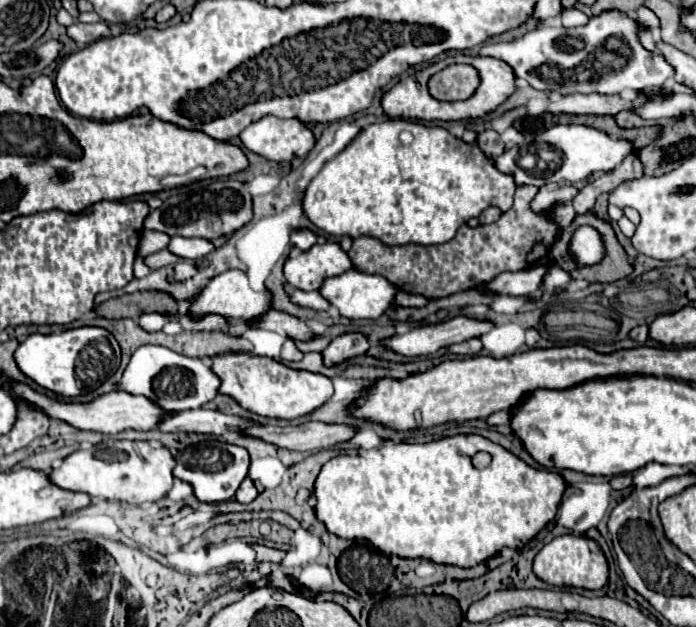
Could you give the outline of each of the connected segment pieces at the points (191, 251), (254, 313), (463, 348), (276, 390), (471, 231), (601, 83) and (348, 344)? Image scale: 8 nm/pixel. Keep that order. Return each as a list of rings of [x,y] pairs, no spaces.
[[[172,236],[168,246],[166,246],[172,254],[176,254],[178,258],[202,258],[208,252],[214,250],[214,246],[208,240],[202,238],[182,238],[182,236]]]
[[[226,270],[218,276],[214,276],[202,290],[190,300],[188,314],[194,320],[202,320],[206,314],[218,314],[228,320],[228,334],[230,336],[244,336],[246,330],[252,328],[252,320],[258,320],[272,308],[272,294],[270,290],[254,292],[248,286],[248,276],[242,270]]]
[[[478,338],[460,342],[460,344],[452,344],[452,346],[448,348],[448,352],[452,352],[452,354],[460,354],[460,356],[476,356],[480,350],[482,350],[482,342],[480,342]]]
[[[218,354],[212,360],[214,360],[212,372],[222,380],[220,394],[232,396],[242,408],[260,416],[296,420],[326,404],[334,394],[334,386],[330,378],[304,370],[292,370],[266,356]]]
[[[518,186],[514,204],[496,222],[486,226],[460,226],[458,234],[438,246],[386,246],[376,238],[360,236],[352,242],[348,252],[356,270],[366,274],[384,276],[398,290],[408,294],[422,294],[424,298],[446,298],[450,294],[472,290],[484,282],[494,280],[502,272],[526,270],[530,264],[548,254],[552,244],[560,236],[560,228],[550,222],[546,214],[534,214],[530,200],[538,192],[536,186]]]
[[[604,12],[600,16],[590,18],[588,26],[580,28],[558,28],[558,26],[540,26],[530,32],[526,32],[520,38],[514,38],[510,42],[500,44],[484,44],[480,48],[482,56],[492,56],[498,60],[504,60],[512,70],[516,78],[526,80],[536,90],[552,90],[558,94],[620,94],[622,90],[640,90],[640,88],[652,88],[652,86],[664,86],[668,80],[672,80],[674,70],[658,52],[648,52],[640,46],[638,40],[638,24],[632,16],[626,16],[622,12]]]
[[[342,334],[334,338],[328,348],[322,352],[322,362],[324,366],[340,366],[342,362],[362,356],[368,350],[368,340],[364,334]]]

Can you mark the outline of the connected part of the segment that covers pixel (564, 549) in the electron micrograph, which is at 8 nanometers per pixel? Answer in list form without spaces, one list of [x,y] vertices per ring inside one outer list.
[[[564,534],[548,542],[534,556],[534,574],[550,586],[576,586],[586,590],[598,590],[608,582],[608,564],[602,552],[592,552],[588,540],[576,534]]]

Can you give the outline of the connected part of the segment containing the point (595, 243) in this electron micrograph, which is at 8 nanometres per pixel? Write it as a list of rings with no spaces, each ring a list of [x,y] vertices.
[[[578,226],[572,232],[568,252],[574,256],[574,262],[578,266],[594,266],[594,264],[600,264],[604,260],[604,256],[606,256],[604,238],[592,226]]]

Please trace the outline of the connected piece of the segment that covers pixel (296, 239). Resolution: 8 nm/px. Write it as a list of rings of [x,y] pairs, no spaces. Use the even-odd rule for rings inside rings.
[[[296,230],[296,232],[290,236],[290,242],[292,242],[292,246],[296,246],[298,250],[306,252],[306,250],[310,250],[310,248],[316,244],[316,236],[314,236],[314,232],[310,232],[310,230]]]

